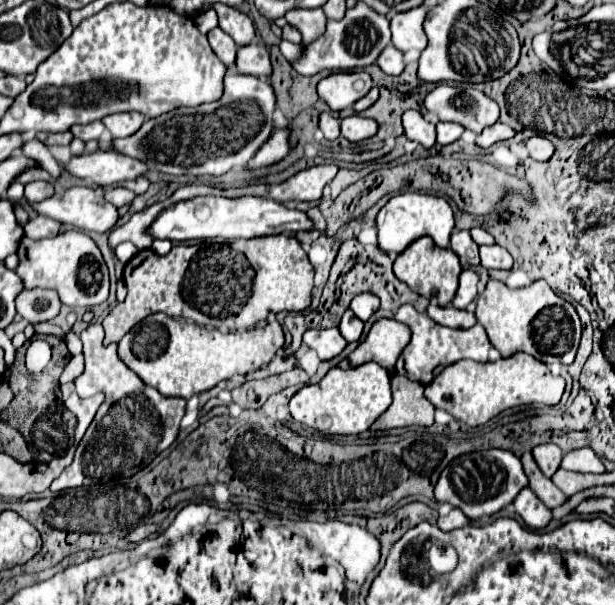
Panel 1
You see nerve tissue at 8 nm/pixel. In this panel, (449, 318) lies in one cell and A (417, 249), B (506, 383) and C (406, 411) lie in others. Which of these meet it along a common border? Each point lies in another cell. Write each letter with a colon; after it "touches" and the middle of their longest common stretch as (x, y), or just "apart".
A: touches (440, 305)
B: apart
C: apart

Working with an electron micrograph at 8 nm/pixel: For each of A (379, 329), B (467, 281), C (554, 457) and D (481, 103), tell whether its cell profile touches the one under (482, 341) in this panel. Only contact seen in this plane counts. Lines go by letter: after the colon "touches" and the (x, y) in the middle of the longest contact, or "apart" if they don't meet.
A: touches (408, 342)
B: apart
C: apart
D: apart

